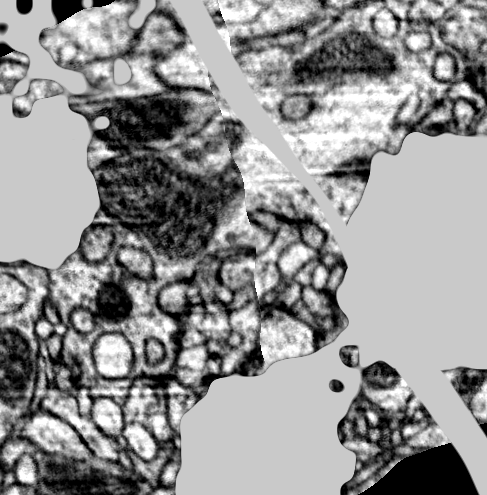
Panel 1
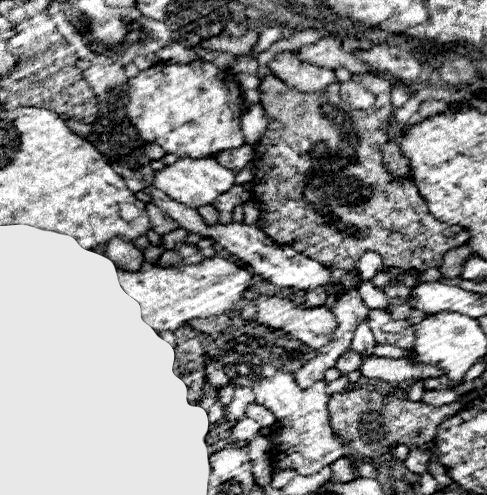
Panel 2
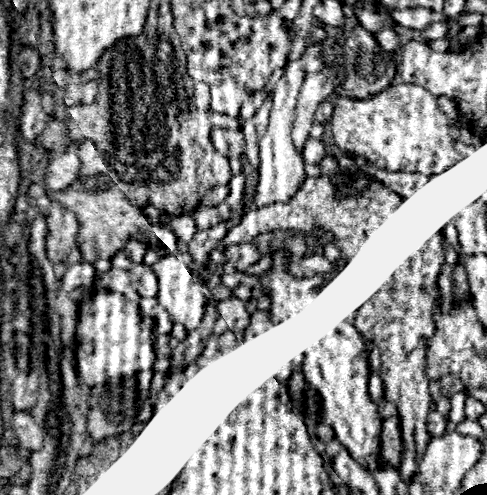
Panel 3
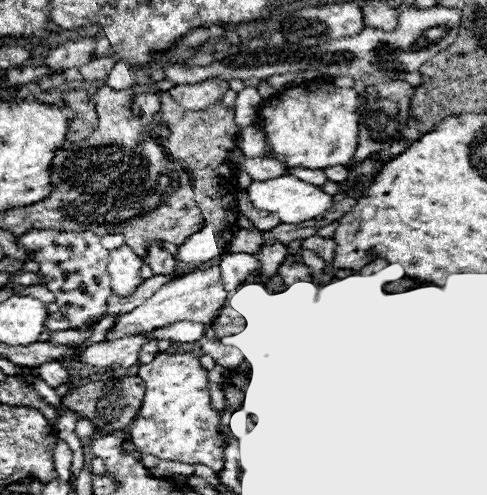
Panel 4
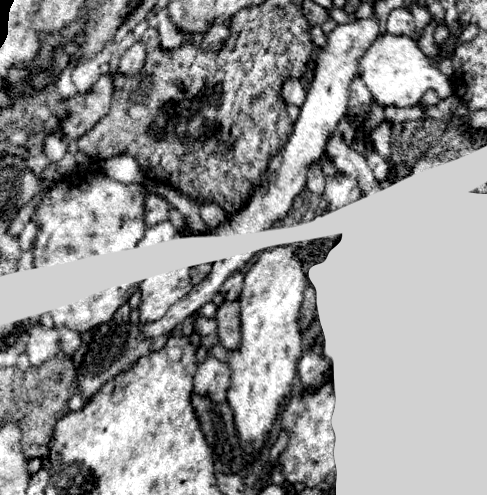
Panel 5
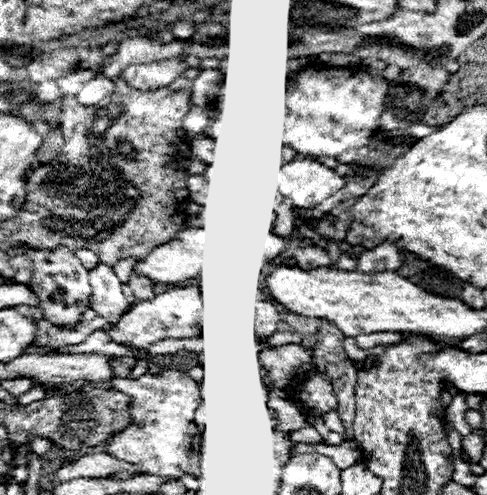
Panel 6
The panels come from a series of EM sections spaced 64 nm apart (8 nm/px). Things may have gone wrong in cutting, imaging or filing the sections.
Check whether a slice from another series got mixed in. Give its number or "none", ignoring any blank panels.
1

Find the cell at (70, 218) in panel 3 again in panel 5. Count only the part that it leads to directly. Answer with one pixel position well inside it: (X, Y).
(82, 113)

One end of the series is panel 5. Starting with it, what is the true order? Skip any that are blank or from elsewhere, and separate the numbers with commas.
5, 2, 6, 4, 3

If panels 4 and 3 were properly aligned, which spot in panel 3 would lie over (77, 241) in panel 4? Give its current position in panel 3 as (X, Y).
(192, 52)

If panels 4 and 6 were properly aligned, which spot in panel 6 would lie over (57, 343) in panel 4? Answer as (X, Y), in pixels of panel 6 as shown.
(33, 358)

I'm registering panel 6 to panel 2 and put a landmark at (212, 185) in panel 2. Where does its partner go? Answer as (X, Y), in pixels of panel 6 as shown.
(295, 186)

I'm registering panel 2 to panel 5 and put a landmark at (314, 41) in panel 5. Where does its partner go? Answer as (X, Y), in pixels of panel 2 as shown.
(421, 272)

